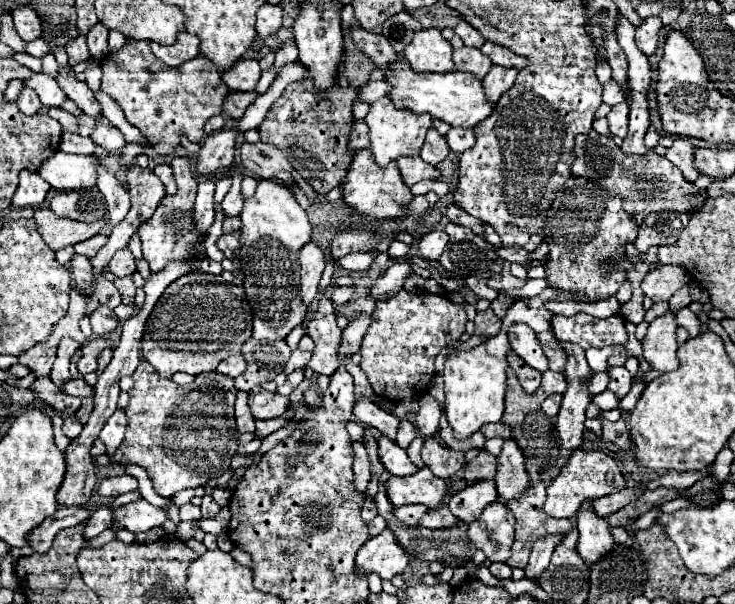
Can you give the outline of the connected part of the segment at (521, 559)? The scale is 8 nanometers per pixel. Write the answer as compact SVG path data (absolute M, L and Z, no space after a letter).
M529 483L529 491L521 495L523 499L505 501L509 511L515 517L515 543L511 547L511 557L505 561L509 567L527 567L531 545L545 535L561 533L565 529L573 529L573 519L553 519L545 515L545 483Z

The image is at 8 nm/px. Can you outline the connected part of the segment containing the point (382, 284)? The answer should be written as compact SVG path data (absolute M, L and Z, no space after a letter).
M399 263L399 265L389 265L383 275L373 283L373 287L369 289L369 297L377 303L379 299L391 299L393 295L397 295L397 291L403 289L405 277L411 273L411 265L407 263Z

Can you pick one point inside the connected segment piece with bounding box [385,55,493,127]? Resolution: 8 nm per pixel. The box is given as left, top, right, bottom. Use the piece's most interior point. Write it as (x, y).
(457, 98)

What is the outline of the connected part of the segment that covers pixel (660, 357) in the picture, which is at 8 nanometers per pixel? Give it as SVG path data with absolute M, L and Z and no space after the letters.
M667 311L649 323L649 331L643 339L643 357L655 371L675 371L679 367L677 351L677 321L675 313Z

